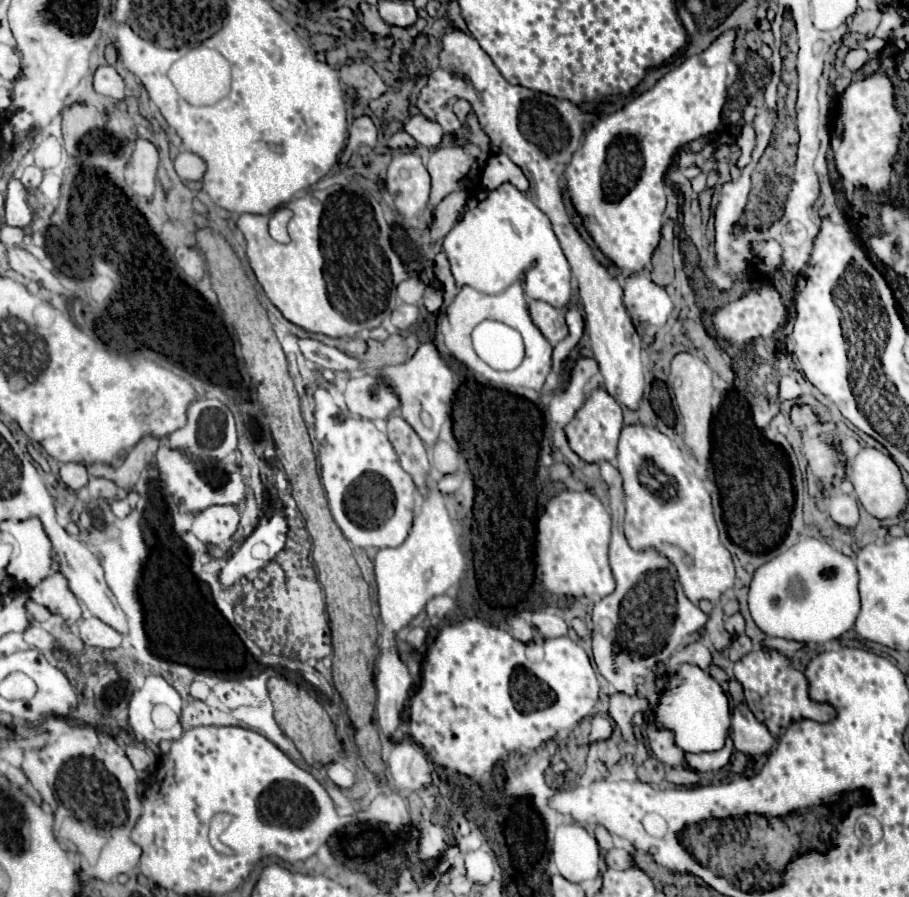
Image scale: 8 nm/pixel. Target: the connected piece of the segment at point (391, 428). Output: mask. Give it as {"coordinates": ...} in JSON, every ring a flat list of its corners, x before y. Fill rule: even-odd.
{"coordinates":[[392,414,388,418,388,438,400,458,402,468,414,476,416,486,420,492,426,492,426,478,430,472,430,462,426,448,420,440,420,436,414,432,414,428,400,416]]}

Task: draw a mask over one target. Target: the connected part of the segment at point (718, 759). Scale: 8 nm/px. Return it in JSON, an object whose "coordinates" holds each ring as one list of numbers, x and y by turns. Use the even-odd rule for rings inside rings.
{"coordinates":[[726,740,726,746,722,750,716,752,698,752,698,754,686,754,686,762,692,770,696,772,712,772,712,770,720,770,730,762,732,756,732,740]]}

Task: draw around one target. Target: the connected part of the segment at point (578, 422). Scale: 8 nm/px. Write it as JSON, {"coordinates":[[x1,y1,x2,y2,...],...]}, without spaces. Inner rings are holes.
{"coordinates":[[596,388,590,392,582,408,576,412,572,422,566,426,566,436,570,442,570,448,584,460,584,462,612,462,616,458,616,444,622,430,622,408,620,404,604,392,604,388]]}

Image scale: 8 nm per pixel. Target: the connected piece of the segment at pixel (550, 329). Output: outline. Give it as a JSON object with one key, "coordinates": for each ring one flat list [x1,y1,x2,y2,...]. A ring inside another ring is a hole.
{"coordinates":[[530,300,528,312,532,316,532,322,538,326,544,338,548,338,550,344,558,344,568,336,568,326,566,326,562,308,554,308,540,300]]}

